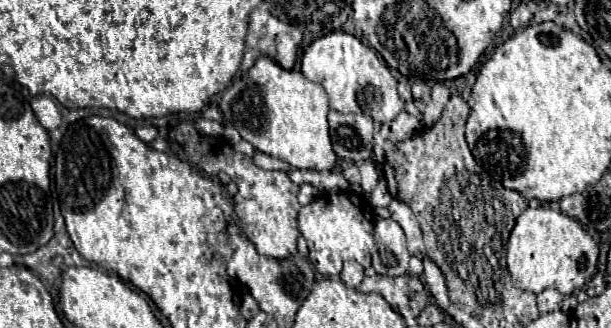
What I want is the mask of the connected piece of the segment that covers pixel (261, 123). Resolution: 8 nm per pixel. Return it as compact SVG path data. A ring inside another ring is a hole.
M263 57L253 65L247 79L237 77L235 83L223 91L219 109L225 121L261 153L279 157L297 169L329 171L337 165L327 125L329 97L321 85L309 81L303 73L281 69Z

